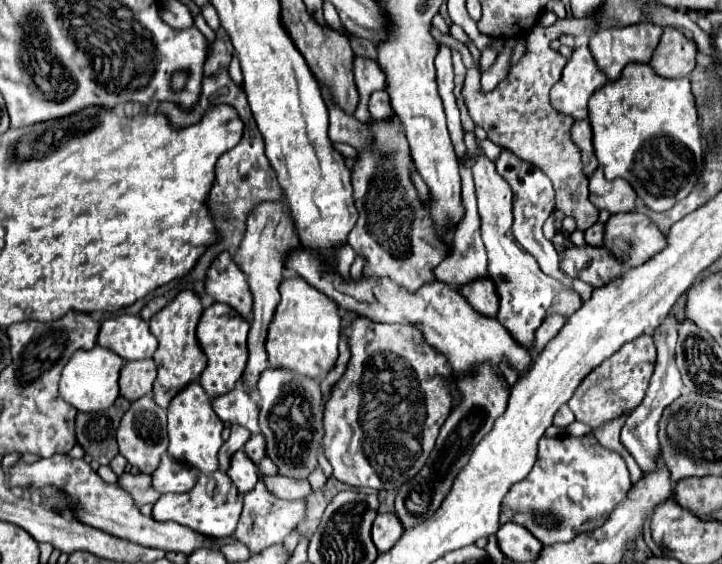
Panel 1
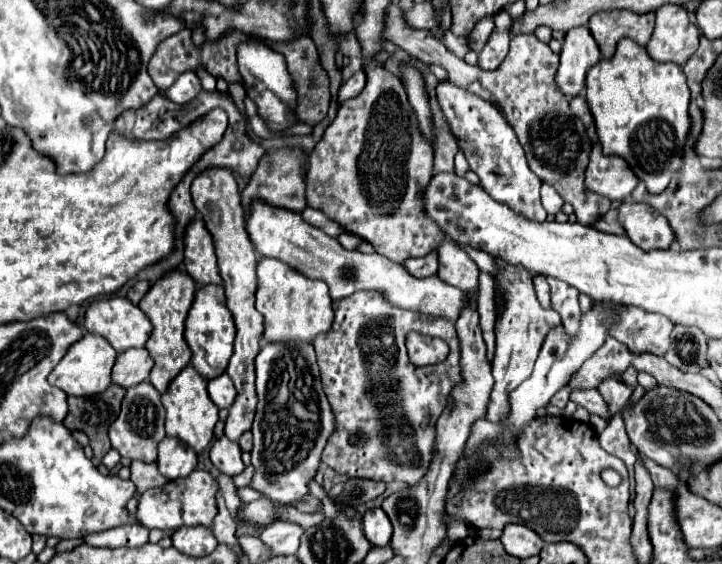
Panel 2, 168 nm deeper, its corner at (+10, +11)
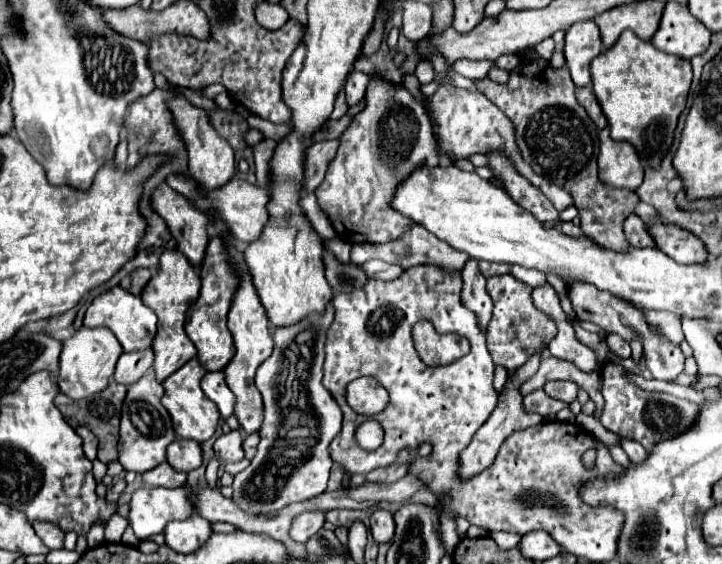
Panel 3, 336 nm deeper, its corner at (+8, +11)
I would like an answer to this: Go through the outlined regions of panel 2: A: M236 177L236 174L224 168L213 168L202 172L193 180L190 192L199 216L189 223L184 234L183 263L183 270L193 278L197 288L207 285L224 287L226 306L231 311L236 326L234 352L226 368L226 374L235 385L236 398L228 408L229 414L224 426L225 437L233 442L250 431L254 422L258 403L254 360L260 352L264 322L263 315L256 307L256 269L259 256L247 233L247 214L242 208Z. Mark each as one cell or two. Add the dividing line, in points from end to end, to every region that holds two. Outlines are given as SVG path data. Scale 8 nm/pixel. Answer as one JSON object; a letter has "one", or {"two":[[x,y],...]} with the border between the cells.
{"A":{"two":[[199,215],[214,243],[217,267],[224,286]]}}

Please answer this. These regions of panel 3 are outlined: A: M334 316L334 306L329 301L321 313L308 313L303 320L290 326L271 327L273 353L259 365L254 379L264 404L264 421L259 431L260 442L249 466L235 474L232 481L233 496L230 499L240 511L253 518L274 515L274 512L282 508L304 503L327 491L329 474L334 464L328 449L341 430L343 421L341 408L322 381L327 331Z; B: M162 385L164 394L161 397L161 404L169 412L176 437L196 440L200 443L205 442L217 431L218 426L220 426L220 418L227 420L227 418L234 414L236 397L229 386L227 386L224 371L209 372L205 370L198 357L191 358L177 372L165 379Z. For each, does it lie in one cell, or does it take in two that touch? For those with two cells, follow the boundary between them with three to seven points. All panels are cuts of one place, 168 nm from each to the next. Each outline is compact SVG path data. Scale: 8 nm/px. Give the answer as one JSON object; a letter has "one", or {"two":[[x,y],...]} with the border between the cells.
{"A":"one","B":{"two":[[208,371],[201,378],[199,385],[204,395],[214,405],[220,417]]}}

